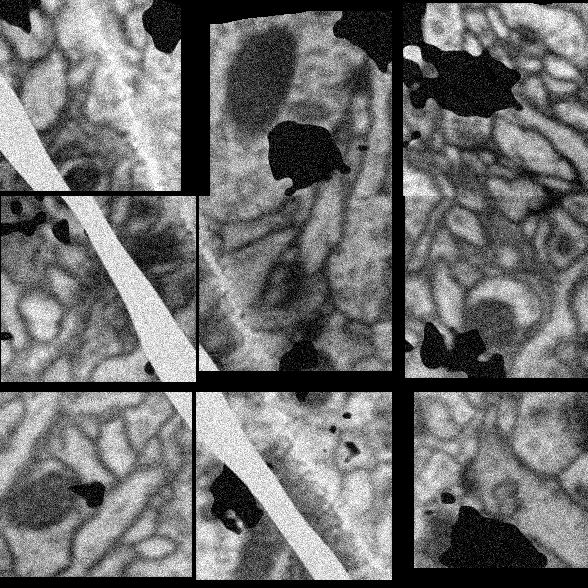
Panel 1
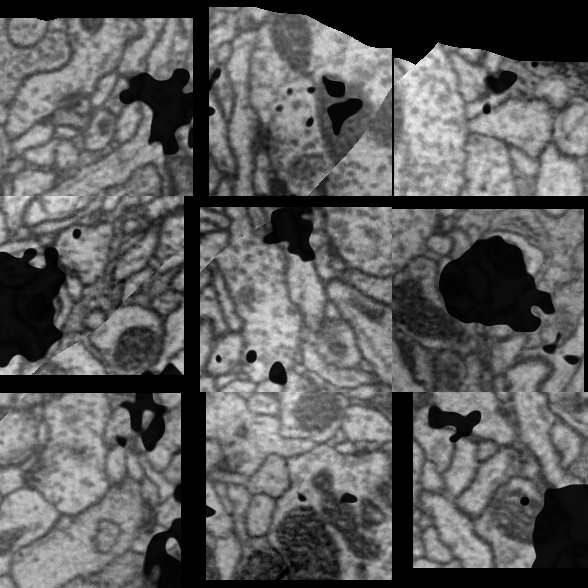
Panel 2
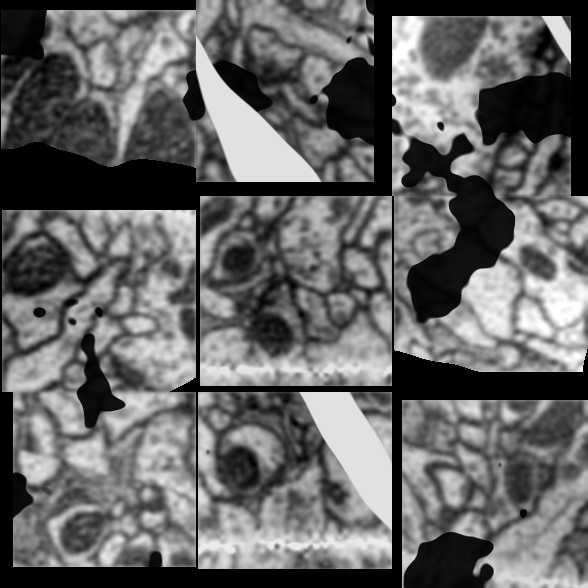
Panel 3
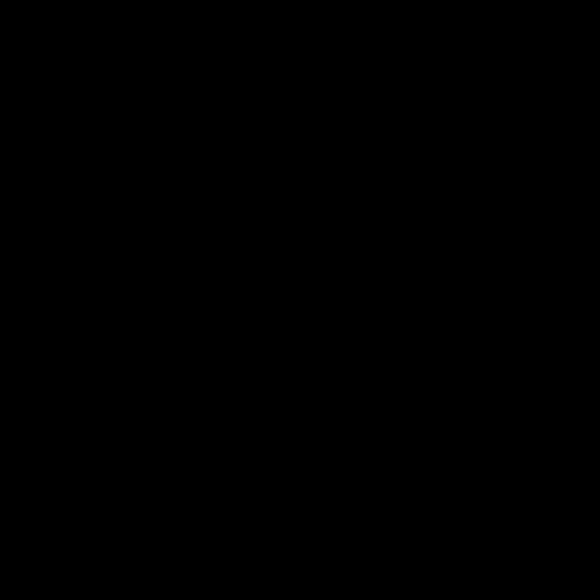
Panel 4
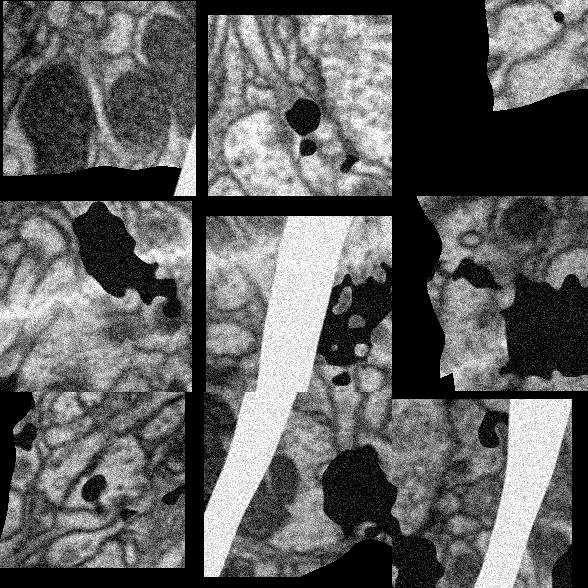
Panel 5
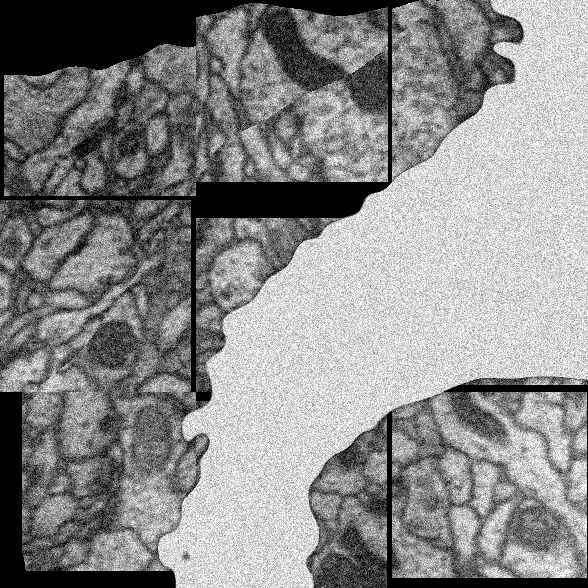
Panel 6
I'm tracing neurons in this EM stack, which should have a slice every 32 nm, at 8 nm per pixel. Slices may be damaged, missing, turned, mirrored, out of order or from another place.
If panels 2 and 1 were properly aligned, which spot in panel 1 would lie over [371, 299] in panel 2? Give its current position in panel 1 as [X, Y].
[249, 244]

